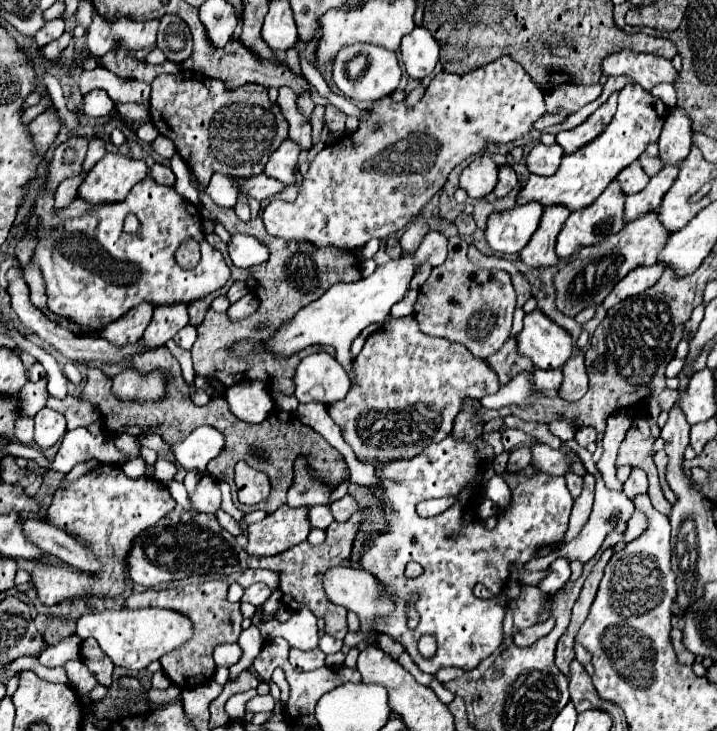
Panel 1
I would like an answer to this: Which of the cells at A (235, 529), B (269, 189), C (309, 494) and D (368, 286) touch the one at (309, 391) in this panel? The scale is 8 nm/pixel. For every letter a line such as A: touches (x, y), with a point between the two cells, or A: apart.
A: apart
B: apart
C: apart
D: touches (343, 367)

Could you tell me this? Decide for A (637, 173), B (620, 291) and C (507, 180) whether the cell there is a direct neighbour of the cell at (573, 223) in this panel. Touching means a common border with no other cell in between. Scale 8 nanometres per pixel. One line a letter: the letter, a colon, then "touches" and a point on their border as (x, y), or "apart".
A: touches (620, 188)
B: apart
C: apart

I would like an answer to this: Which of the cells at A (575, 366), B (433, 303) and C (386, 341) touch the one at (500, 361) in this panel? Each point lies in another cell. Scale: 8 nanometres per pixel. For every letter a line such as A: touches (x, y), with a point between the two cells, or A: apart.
A: apart
B: touches (497, 350)
C: touches (493, 372)

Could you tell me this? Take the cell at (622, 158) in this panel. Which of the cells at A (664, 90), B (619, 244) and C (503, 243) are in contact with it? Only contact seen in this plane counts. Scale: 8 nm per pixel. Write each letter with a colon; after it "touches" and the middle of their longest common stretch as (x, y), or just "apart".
A: touches (659, 99)
B: apart
C: touches (531, 203)

